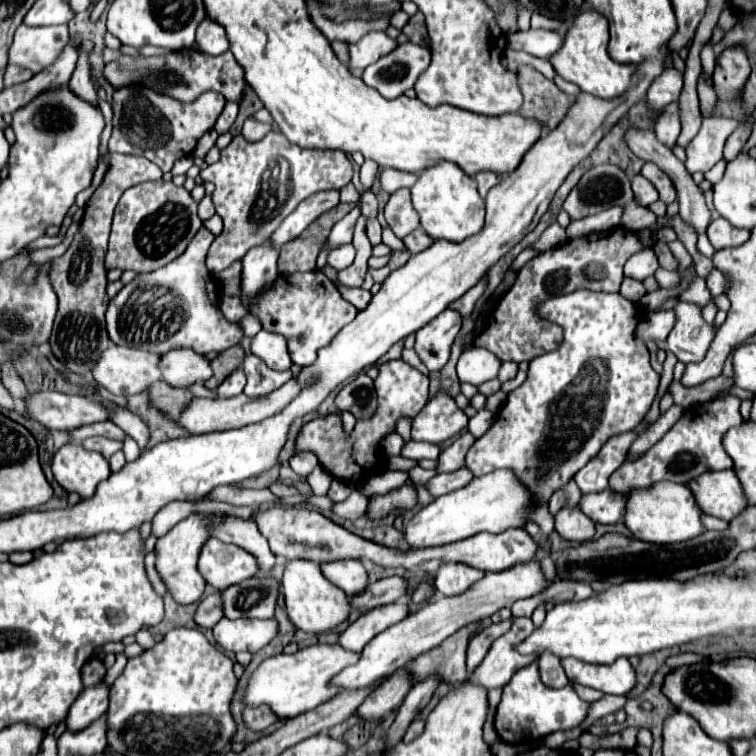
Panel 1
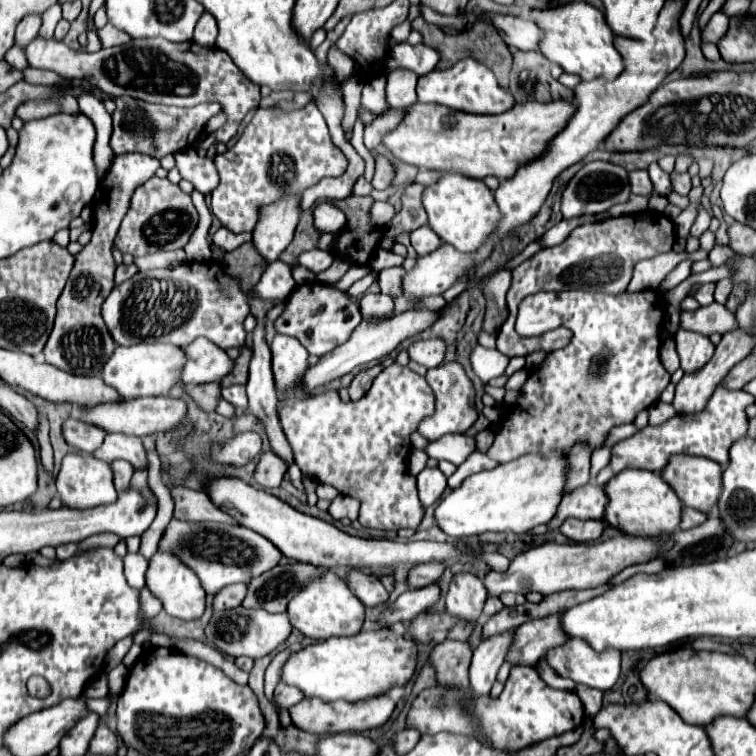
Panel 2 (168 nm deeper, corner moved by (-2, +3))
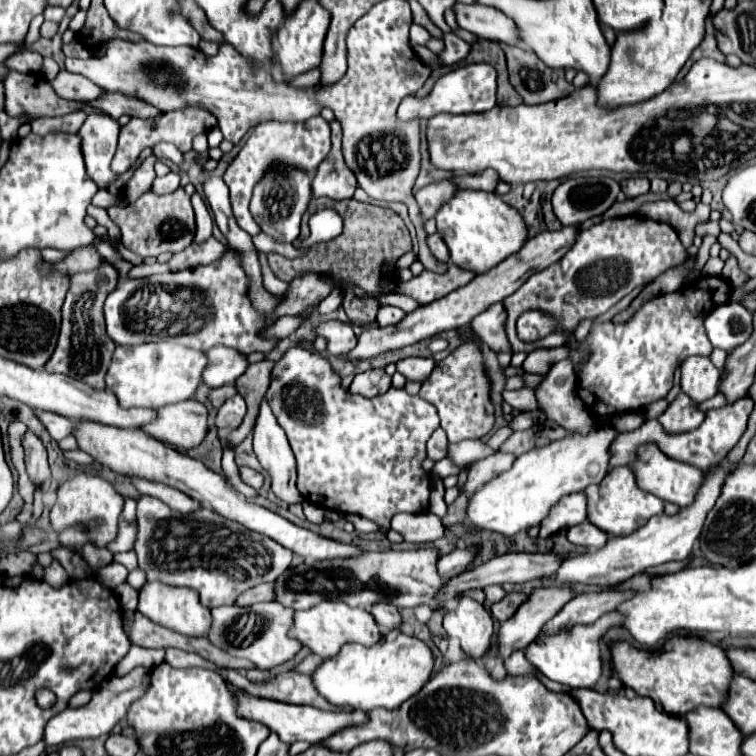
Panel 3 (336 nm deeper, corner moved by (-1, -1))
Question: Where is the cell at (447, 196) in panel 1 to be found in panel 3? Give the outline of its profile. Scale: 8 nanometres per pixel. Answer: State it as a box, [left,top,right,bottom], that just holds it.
[437,191,527,275]

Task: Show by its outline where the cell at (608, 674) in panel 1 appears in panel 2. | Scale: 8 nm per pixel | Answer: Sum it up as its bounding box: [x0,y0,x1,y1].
[546,639,620,691]

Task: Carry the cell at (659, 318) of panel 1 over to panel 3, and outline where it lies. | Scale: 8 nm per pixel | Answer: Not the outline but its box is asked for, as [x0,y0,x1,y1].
[705,303,753,351]

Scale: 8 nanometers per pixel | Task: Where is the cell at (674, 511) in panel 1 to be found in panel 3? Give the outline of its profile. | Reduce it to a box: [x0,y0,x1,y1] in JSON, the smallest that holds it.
[585,467,663,535]

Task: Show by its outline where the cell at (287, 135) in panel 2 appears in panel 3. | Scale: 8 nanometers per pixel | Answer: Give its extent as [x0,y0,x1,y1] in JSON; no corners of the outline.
[223,117,331,237]

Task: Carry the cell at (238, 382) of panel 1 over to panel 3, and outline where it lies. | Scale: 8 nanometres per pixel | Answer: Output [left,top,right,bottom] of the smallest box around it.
[215,395,245,429]

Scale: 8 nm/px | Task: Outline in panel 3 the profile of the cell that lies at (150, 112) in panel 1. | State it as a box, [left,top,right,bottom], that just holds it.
[111,105,217,175]

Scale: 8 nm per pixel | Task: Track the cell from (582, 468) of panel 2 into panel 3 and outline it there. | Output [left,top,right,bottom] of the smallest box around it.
[535,359,593,433]

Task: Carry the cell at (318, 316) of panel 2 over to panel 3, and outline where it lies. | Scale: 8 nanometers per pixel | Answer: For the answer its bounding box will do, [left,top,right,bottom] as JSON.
[317,321,357,353]

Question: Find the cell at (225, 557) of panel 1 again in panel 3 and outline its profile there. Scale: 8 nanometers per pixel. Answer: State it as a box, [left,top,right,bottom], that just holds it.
[135,495,293,609]

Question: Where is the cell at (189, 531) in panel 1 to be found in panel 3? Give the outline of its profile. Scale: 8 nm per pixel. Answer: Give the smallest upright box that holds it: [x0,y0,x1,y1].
[137,583,211,637]

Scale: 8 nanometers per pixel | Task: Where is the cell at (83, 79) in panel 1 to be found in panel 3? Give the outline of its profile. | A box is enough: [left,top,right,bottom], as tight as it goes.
[79,115,119,189]

